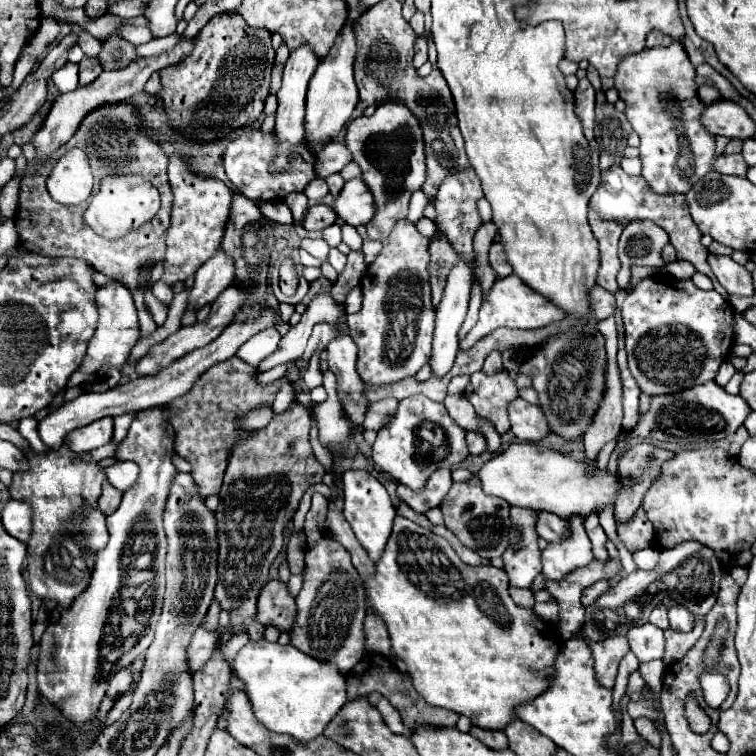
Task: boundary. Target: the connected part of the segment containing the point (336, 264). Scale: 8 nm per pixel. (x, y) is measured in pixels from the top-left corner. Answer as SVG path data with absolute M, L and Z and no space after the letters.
M331 248L331 252L329 252L329 264L341 274L343 268L345 268L345 264L347 264L347 258L337 248Z

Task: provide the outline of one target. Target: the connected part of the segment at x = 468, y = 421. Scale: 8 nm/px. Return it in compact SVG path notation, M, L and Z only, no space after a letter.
M447 396L445 398L445 408L447 408L449 416L455 420L455 424L459 424L465 432L483 434L481 426L479 426L479 420L477 420L477 414L475 414L473 406L467 402L465 396Z

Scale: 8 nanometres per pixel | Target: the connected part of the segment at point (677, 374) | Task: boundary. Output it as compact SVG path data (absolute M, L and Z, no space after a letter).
M649 276L641 280L631 294L627 294L621 306L622 321L625 327L625 350L629 356L629 370L637 380L639 388L647 396L675 394L685 388L693 388L715 380L721 362L729 358L735 344L733 336L733 308L715 290L703 292L693 286L691 280L675 280L673 276Z

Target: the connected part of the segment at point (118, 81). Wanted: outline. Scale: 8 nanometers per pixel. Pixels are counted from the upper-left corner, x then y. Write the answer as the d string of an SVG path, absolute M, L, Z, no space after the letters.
M181 38L173 50L169 52L163 52L163 54L157 54L157 56L149 56L149 58L137 58L135 62L131 62L129 66L121 68L121 70L111 70L111 72L103 72L93 84L85 86L85 88L77 88L73 92L67 92L67 94L61 94L53 106L51 106L51 112L47 114L43 126L35 132L33 136L33 144L37 148L37 154L39 158L47 158L49 154L53 154L59 146L63 146L79 128L79 124L83 122L83 118L93 112L95 108L101 108L105 104L119 104L119 102L125 102L129 100L131 96L139 94L145 86L145 82L149 80L149 76L153 72L159 72L161 68L167 68L167 66L175 66L179 64L181 60L185 60L191 52L193 52L193 38Z

